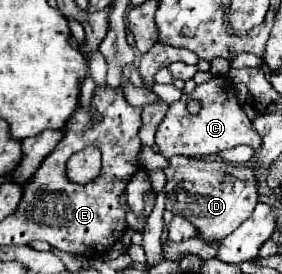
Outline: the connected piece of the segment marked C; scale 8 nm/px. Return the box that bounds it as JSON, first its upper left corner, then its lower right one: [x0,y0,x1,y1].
[155,77,261,159]

